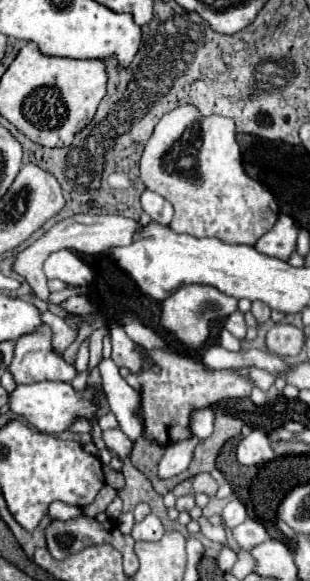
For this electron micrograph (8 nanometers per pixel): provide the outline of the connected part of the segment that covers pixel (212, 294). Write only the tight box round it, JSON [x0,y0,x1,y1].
[159,285,237,349]

